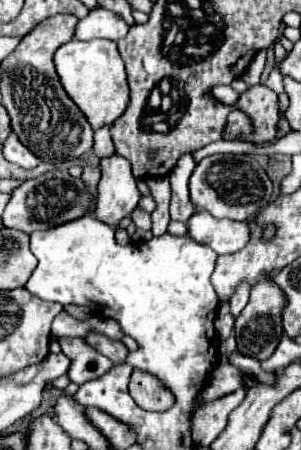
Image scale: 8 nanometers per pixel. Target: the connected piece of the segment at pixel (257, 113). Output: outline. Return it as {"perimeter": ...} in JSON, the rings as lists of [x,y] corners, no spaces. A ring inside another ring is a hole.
{"perimeter":[[[262,84],[254,86],[251,96],[237,99],[237,107],[245,111],[255,123],[255,133],[249,137],[251,143],[271,141],[275,137],[279,121],[277,93]]]}

